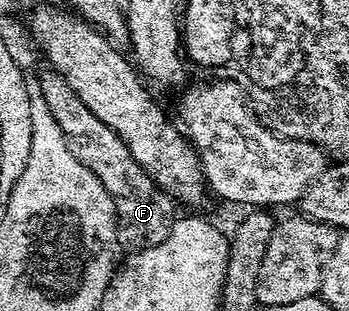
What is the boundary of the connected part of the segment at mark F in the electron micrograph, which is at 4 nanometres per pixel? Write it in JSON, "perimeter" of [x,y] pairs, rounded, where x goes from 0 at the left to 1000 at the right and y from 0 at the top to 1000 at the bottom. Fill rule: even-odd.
{"perimeter":[[[138,225],[138,232],[109,235],[106,244],[117,296],[163,405],[175,405],[175,431],[186,431],[186,457],[221,508],[255,547],[289,572],[301,611],[330,653],[330,701],[341,723],[341,781],[355,801],[395,804],[401,797],[433,797],[490,749],[490,723],[507,704],[504,659],[487,630],[467,608],[444,595],[441,572],[395,527],[358,457],[186,264],[186,251],[172,232]]]}

